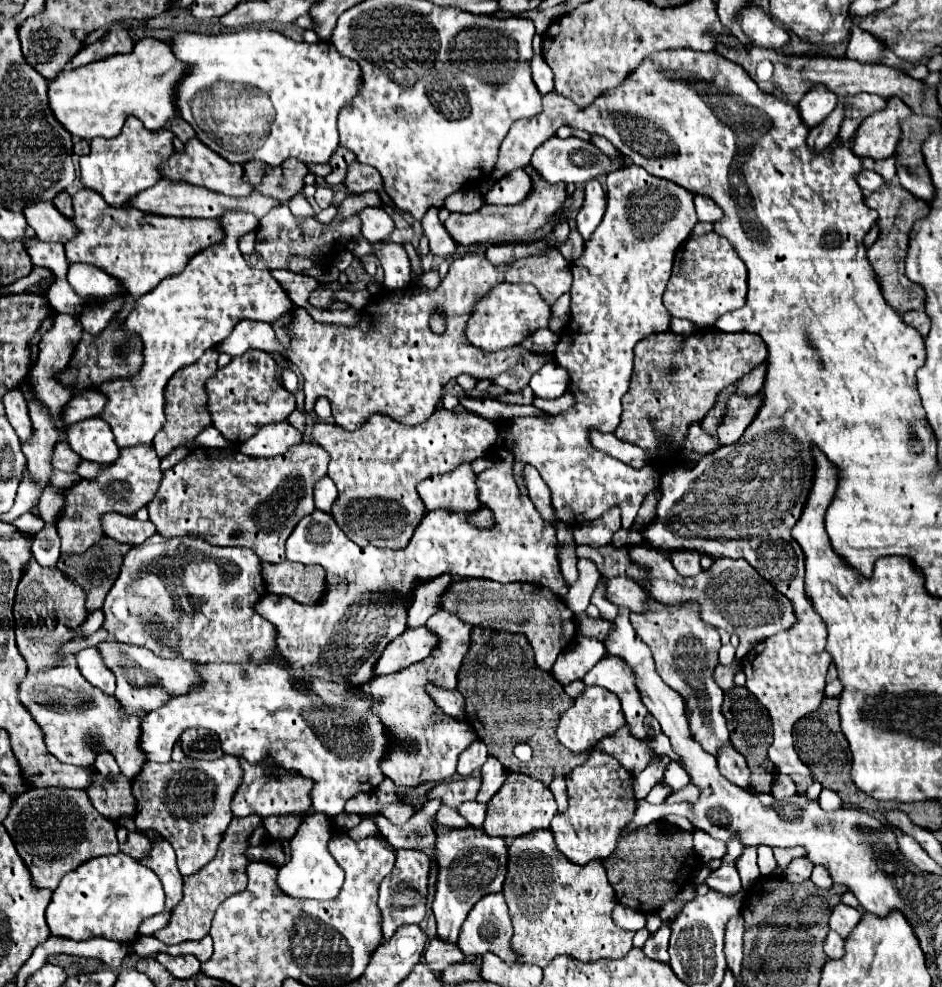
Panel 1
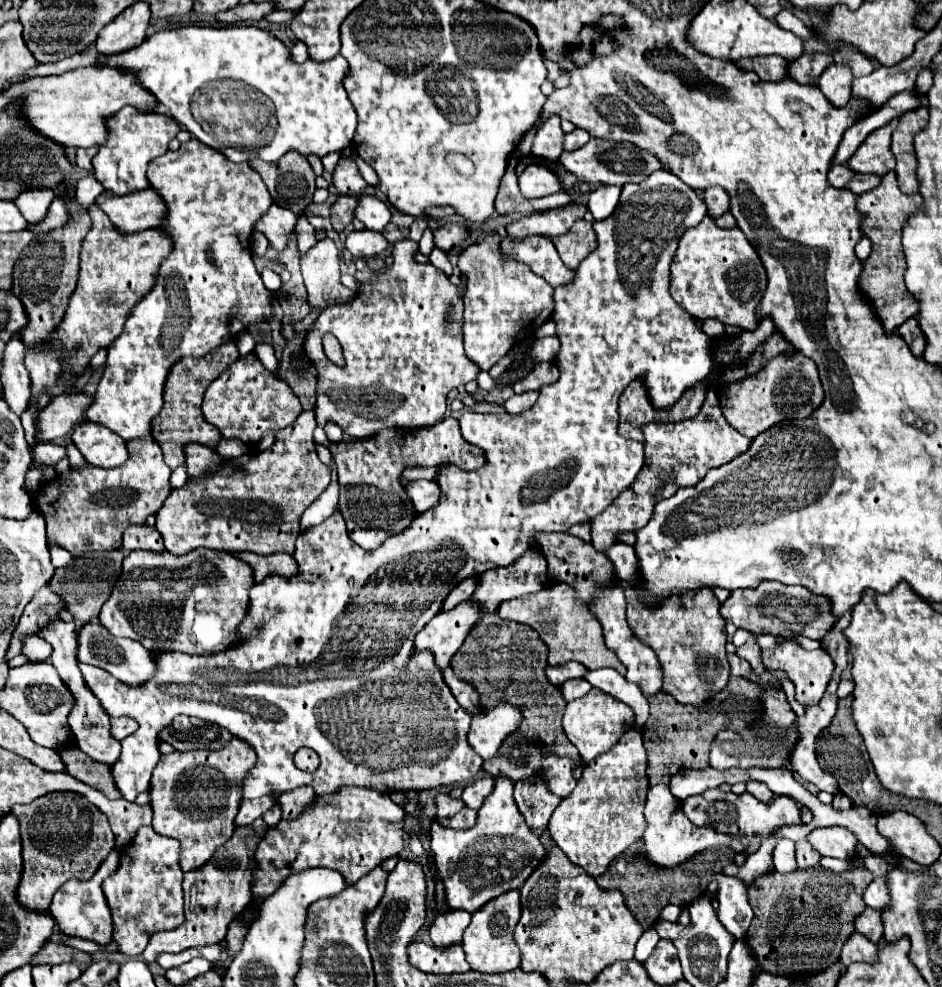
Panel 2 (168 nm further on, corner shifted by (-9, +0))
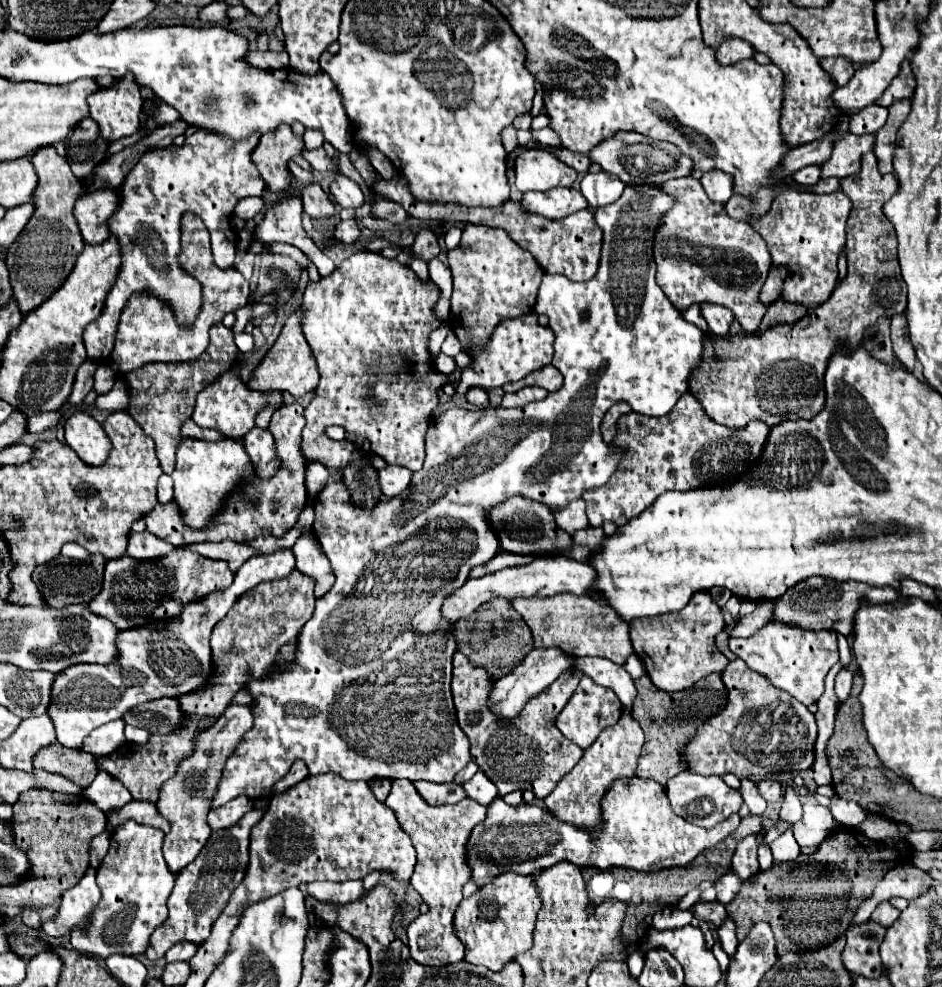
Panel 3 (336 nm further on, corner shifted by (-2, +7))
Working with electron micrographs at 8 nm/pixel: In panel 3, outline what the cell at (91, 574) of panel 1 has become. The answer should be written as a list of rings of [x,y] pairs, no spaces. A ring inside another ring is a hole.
[[[90,555],[82,563],[70,563],[70,565],[40,565],[32,571],[32,581],[36,583],[38,591],[42,593],[44,601],[50,607],[68,607],[74,603],[88,605],[90,599],[100,591],[102,587],[102,571],[104,571],[106,559],[102,555]]]

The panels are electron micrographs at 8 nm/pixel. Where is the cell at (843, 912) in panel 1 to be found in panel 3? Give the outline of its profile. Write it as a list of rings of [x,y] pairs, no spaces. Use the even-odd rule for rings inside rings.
[[[888,901],[880,903],[880,905],[874,909],[874,913],[872,913],[872,921],[880,923],[880,925],[884,925],[884,927],[890,927],[898,917],[900,917],[900,909],[892,907]]]

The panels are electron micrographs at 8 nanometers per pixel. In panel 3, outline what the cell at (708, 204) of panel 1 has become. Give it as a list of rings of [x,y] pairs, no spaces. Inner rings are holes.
[[[708,171],[702,175],[700,181],[702,181],[706,195],[716,203],[724,205],[734,193],[732,175],[724,175],[724,171]]]

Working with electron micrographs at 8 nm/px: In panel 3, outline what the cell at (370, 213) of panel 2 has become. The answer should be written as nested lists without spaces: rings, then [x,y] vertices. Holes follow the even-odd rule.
[[[338,175],[338,177],[330,183],[330,195],[332,195],[334,201],[336,201],[338,205],[342,205],[342,207],[352,207],[352,209],[356,209],[356,207],[360,207],[360,205],[364,203],[364,195],[362,195],[360,187],[358,187],[352,179],[348,179],[348,177],[344,177],[344,175]]]

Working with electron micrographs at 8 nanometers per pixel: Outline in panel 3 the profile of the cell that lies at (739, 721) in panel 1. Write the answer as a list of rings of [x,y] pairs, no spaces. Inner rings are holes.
[[[712,673],[704,677],[704,685],[700,683],[692,689],[684,689],[676,693],[666,693],[666,691],[656,689],[656,685],[652,683],[652,679],[648,679],[648,675],[636,679],[634,683],[638,689],[638,695],[634,699],[630,715],[640,723],[646,735],[646,743],[642,745],[642,753],[636,767],[636,777],[654,779],[656,783],[664,787],[664,783],[672,775],[684,771],[684,767],[680,767],[680,747],[688,743],[688,739],[692,737],[692,733],[696,733],[696,727],[700,723],[716,715],[716,711],[724,709],[726,687],[720,679],[720,673]]]

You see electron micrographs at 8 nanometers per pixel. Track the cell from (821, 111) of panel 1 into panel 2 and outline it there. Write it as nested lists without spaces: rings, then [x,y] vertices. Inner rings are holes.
[[[831,64],[825,68],[825,72],[817,80],[817,88],[825,94],[825,98],[833,106],[847,106],[851,98],[851,82],[853,74],[843,64]]]

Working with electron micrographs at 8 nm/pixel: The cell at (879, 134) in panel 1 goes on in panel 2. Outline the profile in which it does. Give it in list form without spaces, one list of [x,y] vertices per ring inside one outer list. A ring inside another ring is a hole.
[[[897,118],[877,130],[873,130],[865,142],[857,148],[853,158],[849,158],[847,164],[851,164],[851,170],[867,174],[887,174],[889,170],[895,170],[895,156],[891,152],[891,136],[897,128]]]

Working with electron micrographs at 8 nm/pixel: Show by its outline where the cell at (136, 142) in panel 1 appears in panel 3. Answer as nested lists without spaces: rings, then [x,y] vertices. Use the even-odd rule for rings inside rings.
[[[132,75],[116,79],[110,87],[100,87],[88,97],[92,119],[100,125],[100,135],[106,139],[120,139],[132,135],[140,127],[142,95],[140,85]]]

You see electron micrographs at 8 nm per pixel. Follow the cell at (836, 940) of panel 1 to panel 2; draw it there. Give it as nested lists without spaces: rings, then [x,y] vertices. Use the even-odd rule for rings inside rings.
[[[853,932],[843,944],[839,962],[847,968],[853,962],[875,962],[875,958],[877,958],[877,944],[871,944],[867,942],[867,938],[863,938],[863,934]]]

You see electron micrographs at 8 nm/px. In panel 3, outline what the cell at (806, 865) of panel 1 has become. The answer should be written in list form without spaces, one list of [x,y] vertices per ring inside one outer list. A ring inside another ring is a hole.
[[[812,797],[802,799],[802,805],[804,805],[804,817],[792,827],[794,837],[796,837],[798,845],[818,847],[832,833],[832,827],[836,821],[834,821],[830,809],[820,805]]]

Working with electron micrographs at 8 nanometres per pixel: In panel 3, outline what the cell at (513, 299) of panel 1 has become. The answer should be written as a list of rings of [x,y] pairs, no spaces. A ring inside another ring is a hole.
[[[466,225],[460,245],[448,251],[448,267],[454,279],[450,325],[462,345],[484,343],[500,319],[532,311],[544,271],[532,253],[516,245],[504,229]]]

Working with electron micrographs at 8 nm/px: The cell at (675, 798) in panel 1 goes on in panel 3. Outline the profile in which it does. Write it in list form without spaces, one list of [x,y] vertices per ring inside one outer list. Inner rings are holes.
[[[744,779],[740,793],[742,793],[744,803],[750,807],[750,813],[754,813],[754,815],[764,815],[764,811],[766,811],[766,799],[758,793],[758,787],[756,787],[752,781]]]

